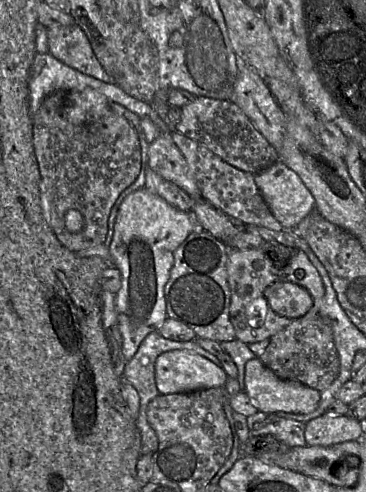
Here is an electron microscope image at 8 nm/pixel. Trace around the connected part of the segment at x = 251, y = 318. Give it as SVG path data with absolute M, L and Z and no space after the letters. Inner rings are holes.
M267 242L258 249L230 250L226 271L230 289L230 321L234 327L236 338L246 344L270 339L295 320L280 316L270 308L264 292L273 283L290 282L308 290L313 298L310 313L313 313L315 318L319 316L325 287L319 272L306 253L300 249L293 250L293 248L279 243ZM281 258L288 260L286 262L277 261Z

